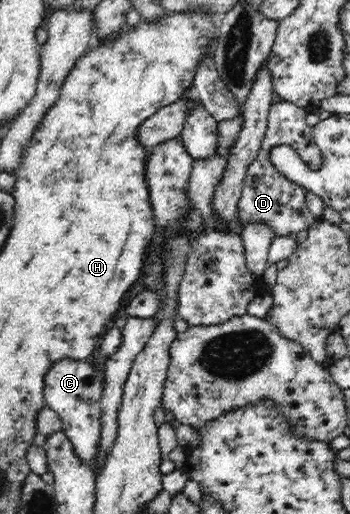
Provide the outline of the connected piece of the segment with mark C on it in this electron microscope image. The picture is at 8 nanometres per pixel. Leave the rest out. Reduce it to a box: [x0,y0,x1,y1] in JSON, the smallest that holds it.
[44,359,103,474]

